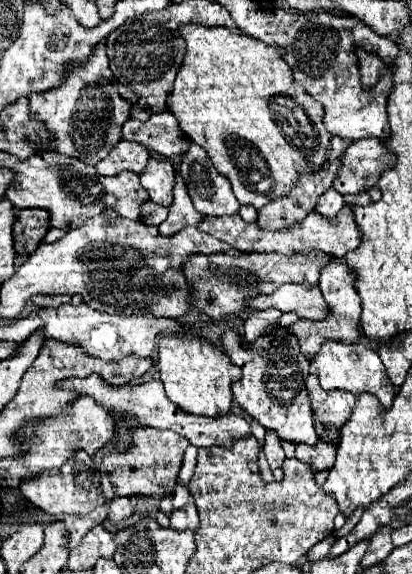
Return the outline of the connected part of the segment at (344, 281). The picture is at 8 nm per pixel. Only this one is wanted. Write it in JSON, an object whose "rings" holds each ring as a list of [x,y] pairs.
{"rings":[[[334,259],[330,265],[326,265],[322,269],[322,273],[320,273],[320,291],[322,291],[322,297],[324,297],[326,307],[328,307],[328,317],[324,317],[322,321],[298,319],[298,323],[292,323],[290,327],[286,327],[288,333],[296,335],[300,351],[310,361],[316,357],[316,353],[320,351],[320,347],[326,341],[340,341],[344,345],[360,343],[360,297],[354,289],[354,275],[346,267],[344,259]]]}

